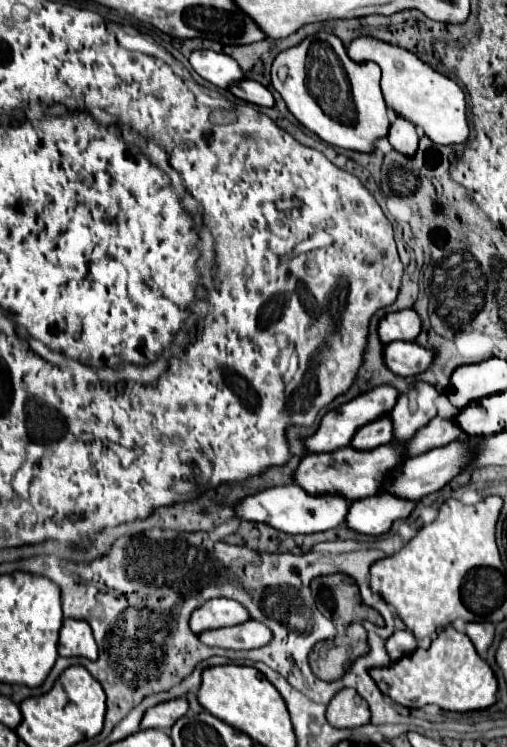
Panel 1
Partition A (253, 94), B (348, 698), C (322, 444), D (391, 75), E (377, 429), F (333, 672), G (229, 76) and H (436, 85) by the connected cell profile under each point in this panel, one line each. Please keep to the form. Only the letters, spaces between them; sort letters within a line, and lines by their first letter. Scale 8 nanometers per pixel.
A
B
C
D H
E
F
G

